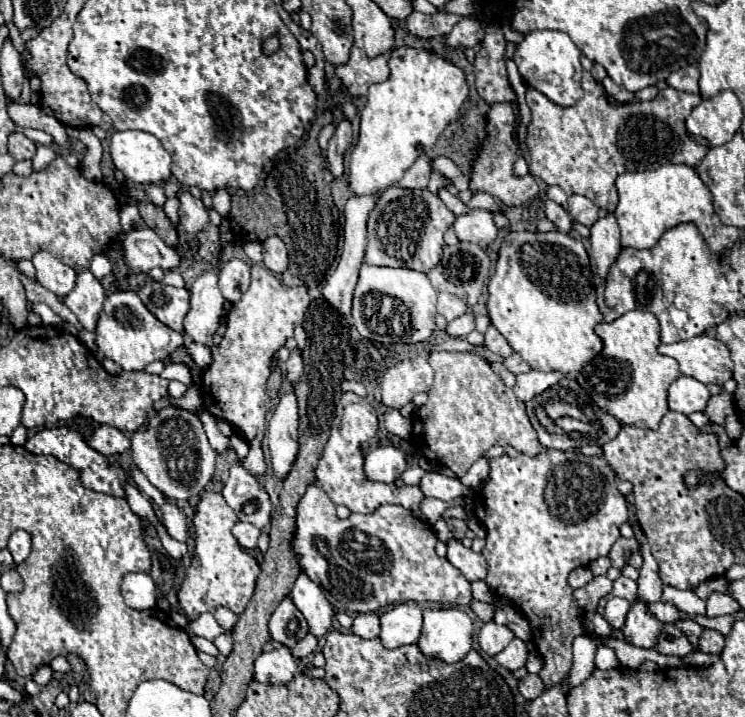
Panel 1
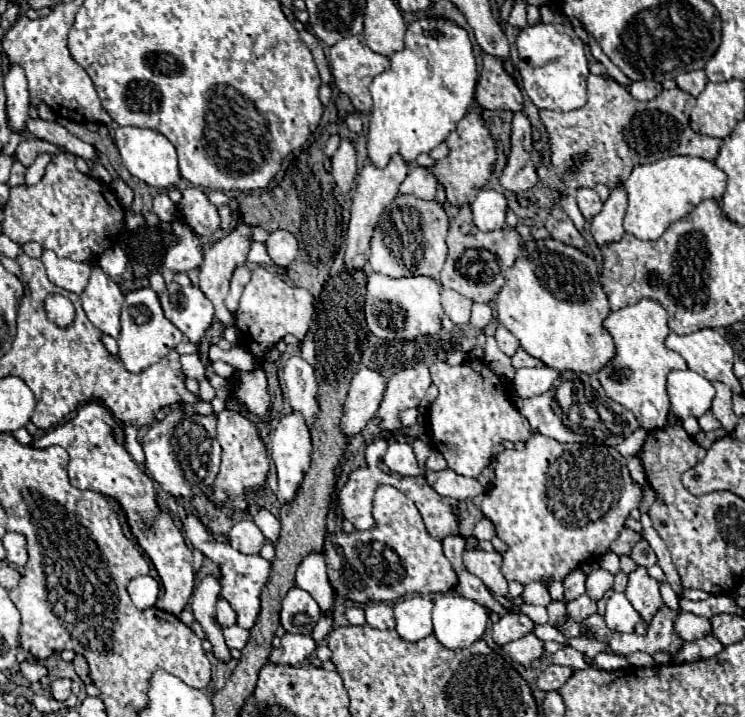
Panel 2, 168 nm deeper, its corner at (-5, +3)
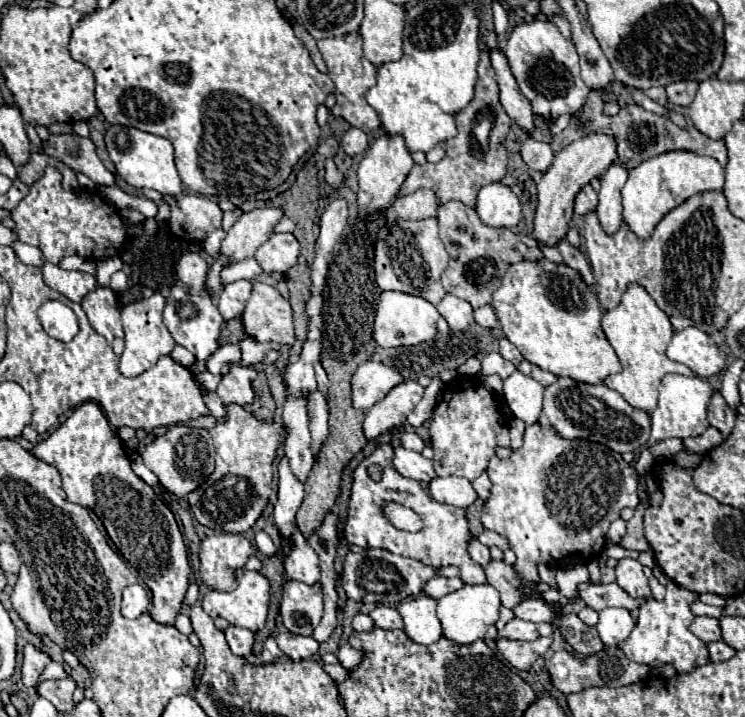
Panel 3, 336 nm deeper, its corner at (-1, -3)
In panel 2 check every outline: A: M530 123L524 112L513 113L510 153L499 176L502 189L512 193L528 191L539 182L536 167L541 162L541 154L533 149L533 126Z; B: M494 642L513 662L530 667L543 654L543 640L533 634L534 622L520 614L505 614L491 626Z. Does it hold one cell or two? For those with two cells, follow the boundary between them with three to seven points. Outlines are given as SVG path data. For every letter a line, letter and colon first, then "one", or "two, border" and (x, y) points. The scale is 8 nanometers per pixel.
A: one
B: two, border (531, 632), (516, 639), (501, 646)

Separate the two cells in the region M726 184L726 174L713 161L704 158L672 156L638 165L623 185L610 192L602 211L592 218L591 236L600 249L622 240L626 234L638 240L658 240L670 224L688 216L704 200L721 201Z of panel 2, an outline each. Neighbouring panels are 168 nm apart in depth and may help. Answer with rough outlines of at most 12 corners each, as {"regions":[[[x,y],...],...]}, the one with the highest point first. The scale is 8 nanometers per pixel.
{"regions":[[[672,156],[623,182],[624,231],[658,240],[727,177],[713,161]],[[624,185],[610,192],[590,231],[601,249],[627,234]]]}

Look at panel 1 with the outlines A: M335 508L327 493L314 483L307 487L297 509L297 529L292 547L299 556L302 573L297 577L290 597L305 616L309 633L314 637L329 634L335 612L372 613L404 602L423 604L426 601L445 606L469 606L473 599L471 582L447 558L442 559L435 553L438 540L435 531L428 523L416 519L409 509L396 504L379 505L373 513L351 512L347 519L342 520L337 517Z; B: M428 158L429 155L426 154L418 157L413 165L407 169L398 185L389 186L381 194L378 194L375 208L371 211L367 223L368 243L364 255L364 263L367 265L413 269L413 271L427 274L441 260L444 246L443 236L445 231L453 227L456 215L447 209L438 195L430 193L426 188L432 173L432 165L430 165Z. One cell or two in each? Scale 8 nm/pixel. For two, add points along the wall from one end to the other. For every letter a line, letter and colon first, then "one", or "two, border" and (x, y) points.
A: two, border (302, 572), (322, 590), (326, 600), (335, 611)
B: two, border (396, 185), (403, 188), (426, 188)

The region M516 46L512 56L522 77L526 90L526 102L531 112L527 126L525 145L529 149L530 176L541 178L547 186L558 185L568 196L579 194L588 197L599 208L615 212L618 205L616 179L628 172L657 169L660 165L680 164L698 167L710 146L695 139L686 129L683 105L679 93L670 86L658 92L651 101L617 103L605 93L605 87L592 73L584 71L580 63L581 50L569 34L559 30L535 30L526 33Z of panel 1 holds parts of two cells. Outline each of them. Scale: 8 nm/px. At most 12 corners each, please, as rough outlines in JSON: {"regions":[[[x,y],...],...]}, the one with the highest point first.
{"regions":[[[559,30],[526,33],[512,56],[525,86],[571,108],[581,50]],[[589,71],[560,107],[528,87],[530,176],[615,212],[616,179],[710,146],[679,93],[617,103]]]}

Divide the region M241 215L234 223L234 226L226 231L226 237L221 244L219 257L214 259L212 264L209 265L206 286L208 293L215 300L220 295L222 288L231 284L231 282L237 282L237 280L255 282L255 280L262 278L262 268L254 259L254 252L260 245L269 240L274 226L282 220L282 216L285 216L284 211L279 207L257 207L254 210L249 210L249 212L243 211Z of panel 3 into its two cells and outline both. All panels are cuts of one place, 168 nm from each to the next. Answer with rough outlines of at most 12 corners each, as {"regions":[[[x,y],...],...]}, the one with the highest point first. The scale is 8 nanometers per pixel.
{"regions":[[[279,207],[243,211],[226,231],[206,286],[215,300],[220,271],[253,257],[285,216]],[[254,257],[228,263],[220,271],[224,285],[262,278]]]}

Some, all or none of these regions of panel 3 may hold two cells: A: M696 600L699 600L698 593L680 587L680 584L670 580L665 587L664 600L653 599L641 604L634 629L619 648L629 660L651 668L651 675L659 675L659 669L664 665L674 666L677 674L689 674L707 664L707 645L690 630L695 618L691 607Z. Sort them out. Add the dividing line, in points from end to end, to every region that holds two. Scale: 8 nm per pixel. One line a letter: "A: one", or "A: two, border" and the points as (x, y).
A: one

